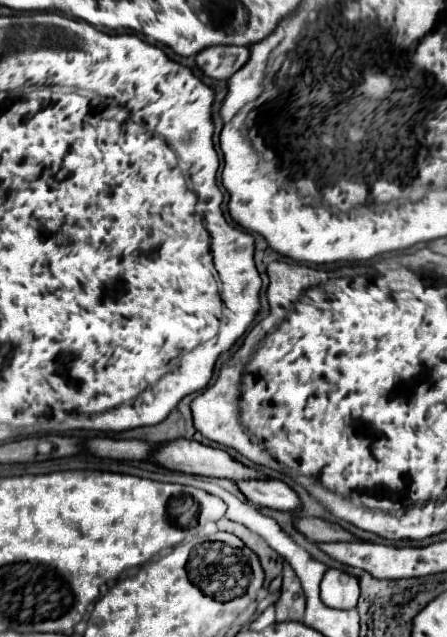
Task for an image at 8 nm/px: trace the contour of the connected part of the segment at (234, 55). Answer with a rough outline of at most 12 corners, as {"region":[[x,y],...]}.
{"region":[[213,45],[195,55],[201,71],[229,79],[249,49]]}

